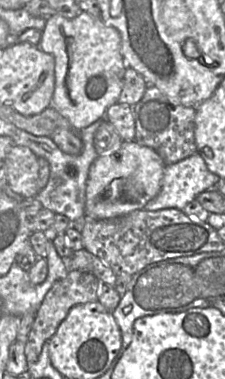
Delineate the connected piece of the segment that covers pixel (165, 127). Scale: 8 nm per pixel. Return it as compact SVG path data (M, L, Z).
M147 85L141 100L132 106L135 141L152 148L166 165L181 161L197 152L195 142L196 107L173 102L158 88Z

